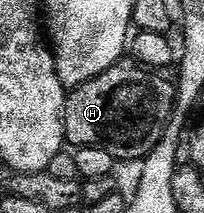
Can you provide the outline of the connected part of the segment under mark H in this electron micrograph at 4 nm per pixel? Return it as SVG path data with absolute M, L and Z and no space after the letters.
M136 63L125 64L112 65L107 71L103 71L103 75L93 77L66 96L65 140L70 146L97 145L100 149L106 149L114 159L123 161L148 158L153 148L161 142L165 129L172 119L177 86L172 80L164 81L161 78L164 76Z

